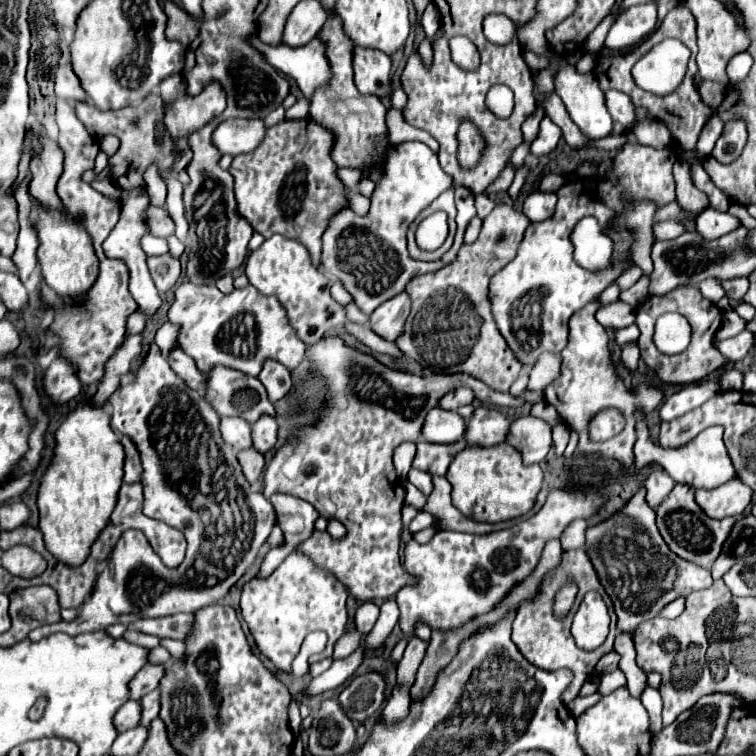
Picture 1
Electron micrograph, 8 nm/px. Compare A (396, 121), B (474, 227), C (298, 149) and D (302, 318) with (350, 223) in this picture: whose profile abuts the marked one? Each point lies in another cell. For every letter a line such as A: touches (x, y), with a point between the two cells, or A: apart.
A: touches (415, 141)
B: touches (466, 227)
C: touches (325, 232)
D: touches (326, 273)

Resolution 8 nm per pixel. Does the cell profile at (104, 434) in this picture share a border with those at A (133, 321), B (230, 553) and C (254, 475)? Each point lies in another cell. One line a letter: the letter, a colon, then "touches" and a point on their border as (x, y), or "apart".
A: apart
B: touches (109, 421)
C: apart

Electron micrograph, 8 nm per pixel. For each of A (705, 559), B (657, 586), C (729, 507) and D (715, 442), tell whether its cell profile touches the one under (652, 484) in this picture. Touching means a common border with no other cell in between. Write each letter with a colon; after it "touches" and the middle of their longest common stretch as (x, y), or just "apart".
A: touches (666, 497)
B: touches (646, 501)
C: apart
D: touches (669, 475)

